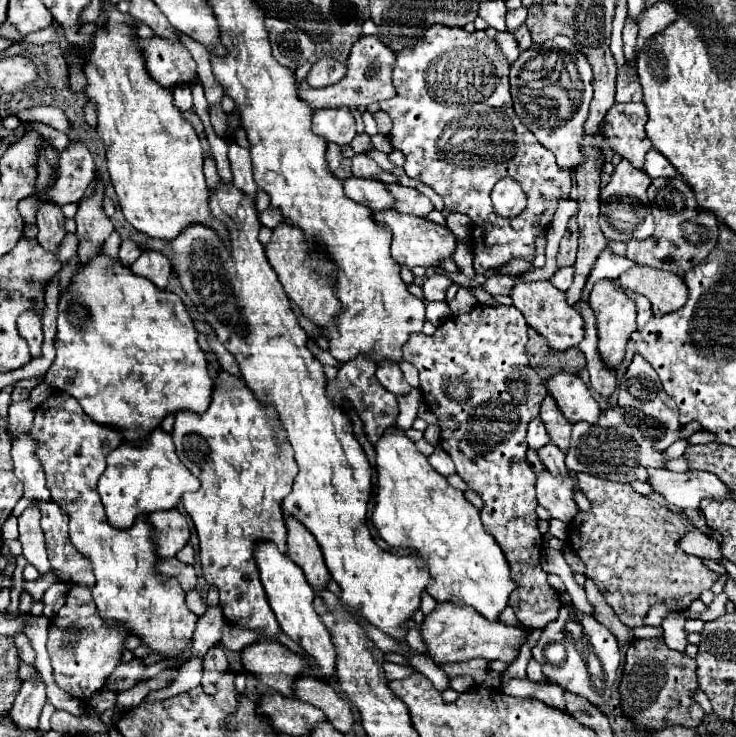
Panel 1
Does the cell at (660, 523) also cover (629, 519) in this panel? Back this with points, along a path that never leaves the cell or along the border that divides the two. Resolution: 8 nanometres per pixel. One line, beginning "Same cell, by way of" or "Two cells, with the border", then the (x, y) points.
Same cell, by way of (651, 526)

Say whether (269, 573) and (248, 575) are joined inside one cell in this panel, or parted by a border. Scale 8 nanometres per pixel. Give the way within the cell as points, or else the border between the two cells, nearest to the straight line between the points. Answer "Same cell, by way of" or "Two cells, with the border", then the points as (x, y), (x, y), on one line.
Two cells, with the border (287, 553), (282, 552), (278, 545), (271, 540), (257, 541), (253, 547), (253, 557), (258, 565), (260, 580), (267, 594), (267, 601), (280, 627)

